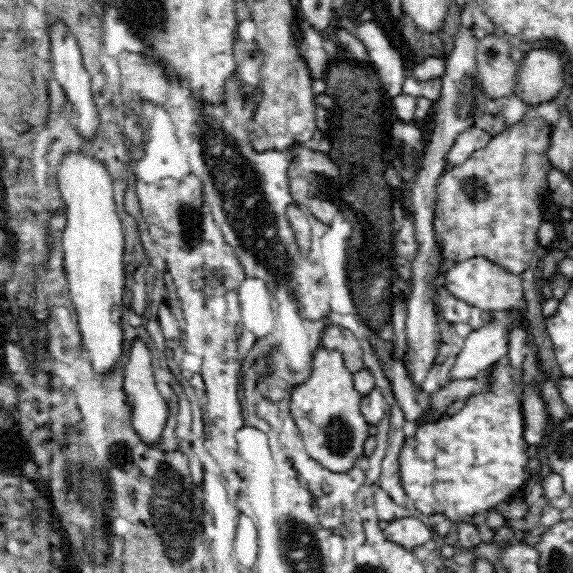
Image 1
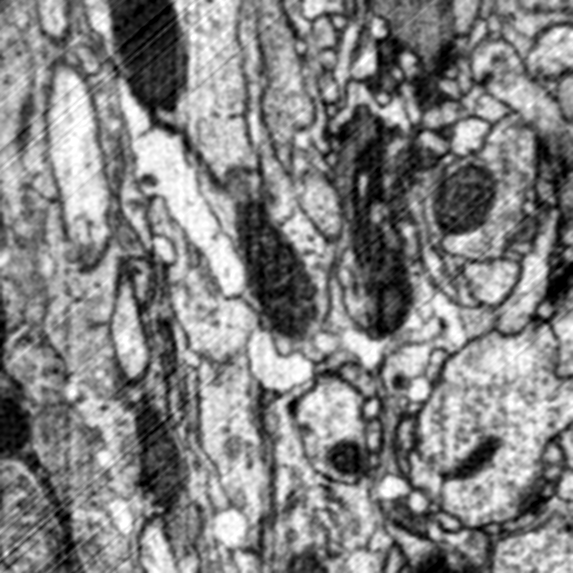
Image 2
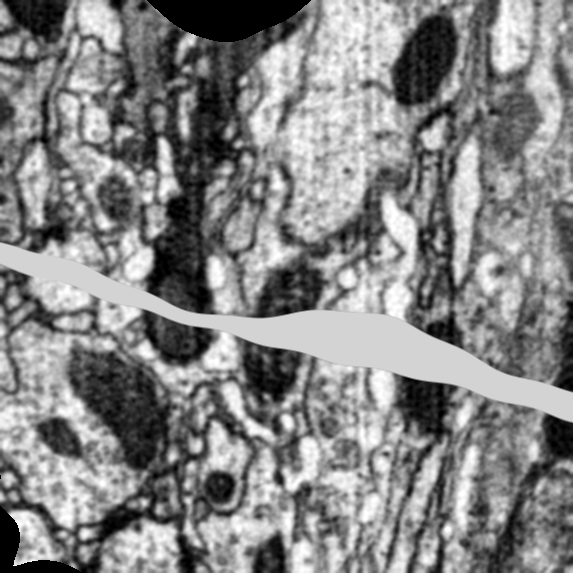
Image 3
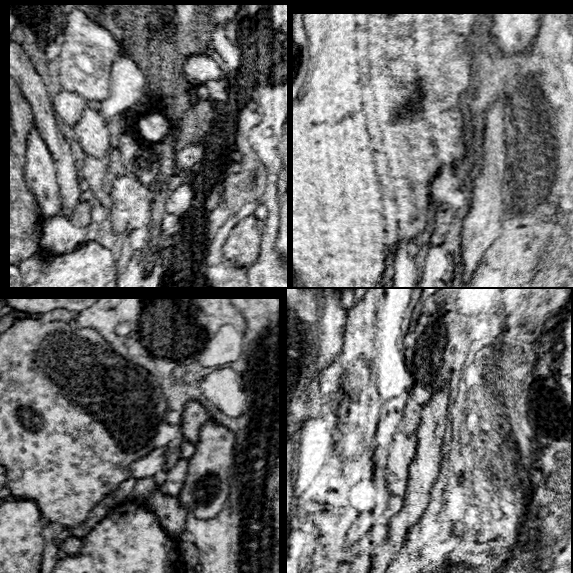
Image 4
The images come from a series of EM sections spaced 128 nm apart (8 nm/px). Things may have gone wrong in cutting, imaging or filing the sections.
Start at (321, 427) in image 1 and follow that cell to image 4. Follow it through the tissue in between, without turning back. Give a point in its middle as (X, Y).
(206, 490)

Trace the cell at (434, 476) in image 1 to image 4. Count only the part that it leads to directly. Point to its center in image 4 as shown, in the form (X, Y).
(65, 419)

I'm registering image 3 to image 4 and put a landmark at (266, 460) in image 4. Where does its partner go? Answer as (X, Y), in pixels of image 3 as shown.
(274, 465)

